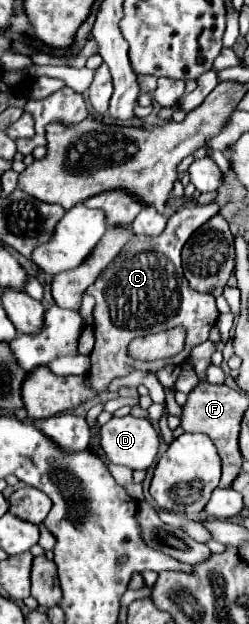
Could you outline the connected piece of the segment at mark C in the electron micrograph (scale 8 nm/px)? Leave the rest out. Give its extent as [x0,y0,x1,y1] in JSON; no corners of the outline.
[87,203,219,393]

